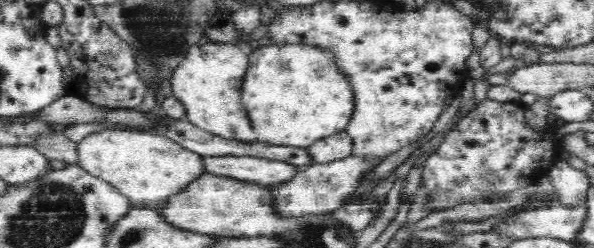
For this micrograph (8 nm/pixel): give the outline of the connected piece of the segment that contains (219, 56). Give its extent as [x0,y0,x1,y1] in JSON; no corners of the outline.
[168,42,257,141]

